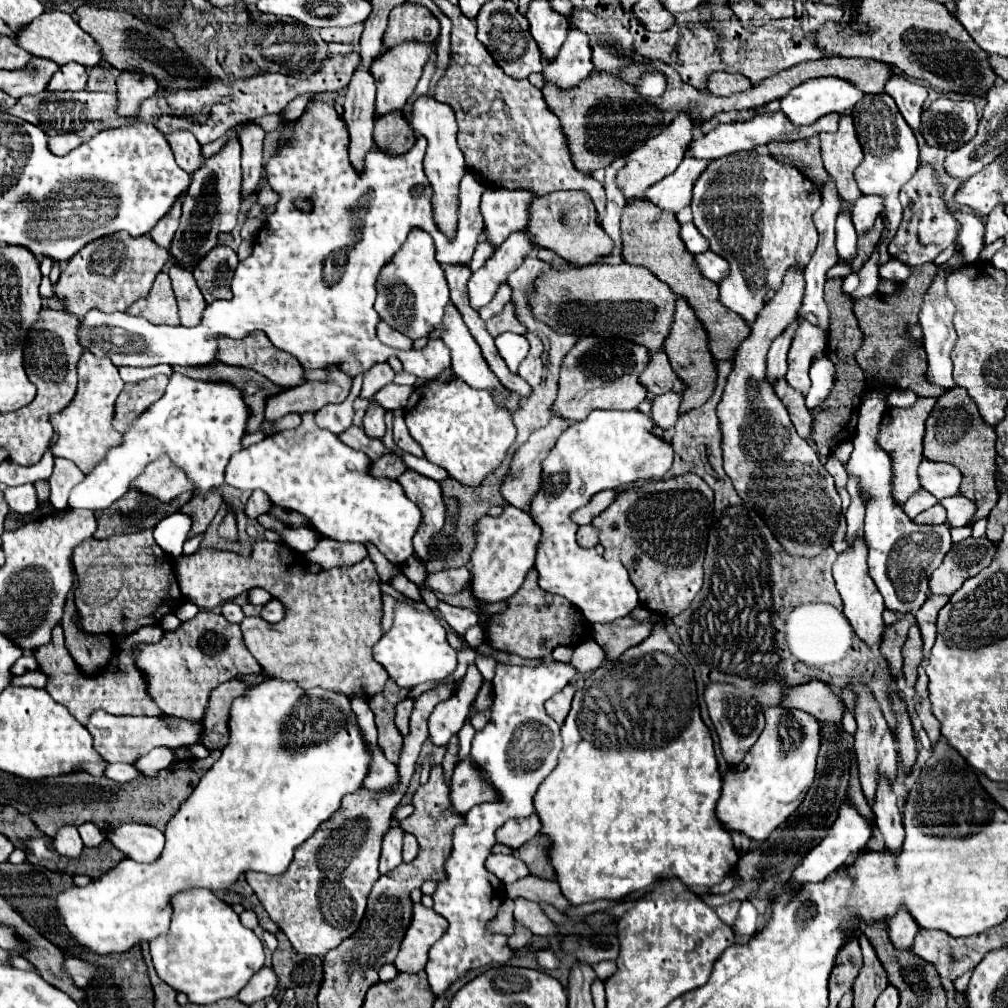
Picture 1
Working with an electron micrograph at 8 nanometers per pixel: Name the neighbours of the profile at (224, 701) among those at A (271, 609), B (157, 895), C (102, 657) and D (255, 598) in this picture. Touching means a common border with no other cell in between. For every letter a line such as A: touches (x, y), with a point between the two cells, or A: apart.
A: apart
B: touches (228, 716)
C: apart
D: apart

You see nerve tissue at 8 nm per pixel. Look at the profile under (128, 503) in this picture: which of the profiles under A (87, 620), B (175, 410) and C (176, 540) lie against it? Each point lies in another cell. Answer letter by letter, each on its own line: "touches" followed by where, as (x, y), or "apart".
A: touches (121, 534)
B: touches (112, 503)
C: touches (165, 517)

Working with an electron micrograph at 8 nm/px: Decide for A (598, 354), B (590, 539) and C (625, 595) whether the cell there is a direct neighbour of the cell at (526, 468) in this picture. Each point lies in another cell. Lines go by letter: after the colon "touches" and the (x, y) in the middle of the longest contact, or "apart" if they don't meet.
A: touches (561, 418)
B: apart
C: touches (541, 466)

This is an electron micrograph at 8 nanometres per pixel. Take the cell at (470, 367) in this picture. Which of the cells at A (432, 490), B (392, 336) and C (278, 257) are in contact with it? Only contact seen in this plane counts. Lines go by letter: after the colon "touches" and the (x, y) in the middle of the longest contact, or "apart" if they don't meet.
A: apart
B: apart
C: touches (449, 350)

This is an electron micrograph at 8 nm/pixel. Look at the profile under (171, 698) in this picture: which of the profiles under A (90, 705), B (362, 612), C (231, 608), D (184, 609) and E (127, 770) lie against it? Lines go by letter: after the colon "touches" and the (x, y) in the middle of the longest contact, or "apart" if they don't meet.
A: touches (142, 673)
B: touches (248, 649)
C: touches (226, 618)
D: touches (191, 617)
E: apart

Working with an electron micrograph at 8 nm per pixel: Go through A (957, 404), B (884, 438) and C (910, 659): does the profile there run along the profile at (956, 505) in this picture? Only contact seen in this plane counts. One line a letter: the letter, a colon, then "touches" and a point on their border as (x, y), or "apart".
A: touches (971, 502)
B: apart
C: apart

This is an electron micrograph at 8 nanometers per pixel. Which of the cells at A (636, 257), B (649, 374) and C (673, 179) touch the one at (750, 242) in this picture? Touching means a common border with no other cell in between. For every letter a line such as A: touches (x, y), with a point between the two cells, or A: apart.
A: touches (728, 307)
B: apart
C: touches (694, 182)

